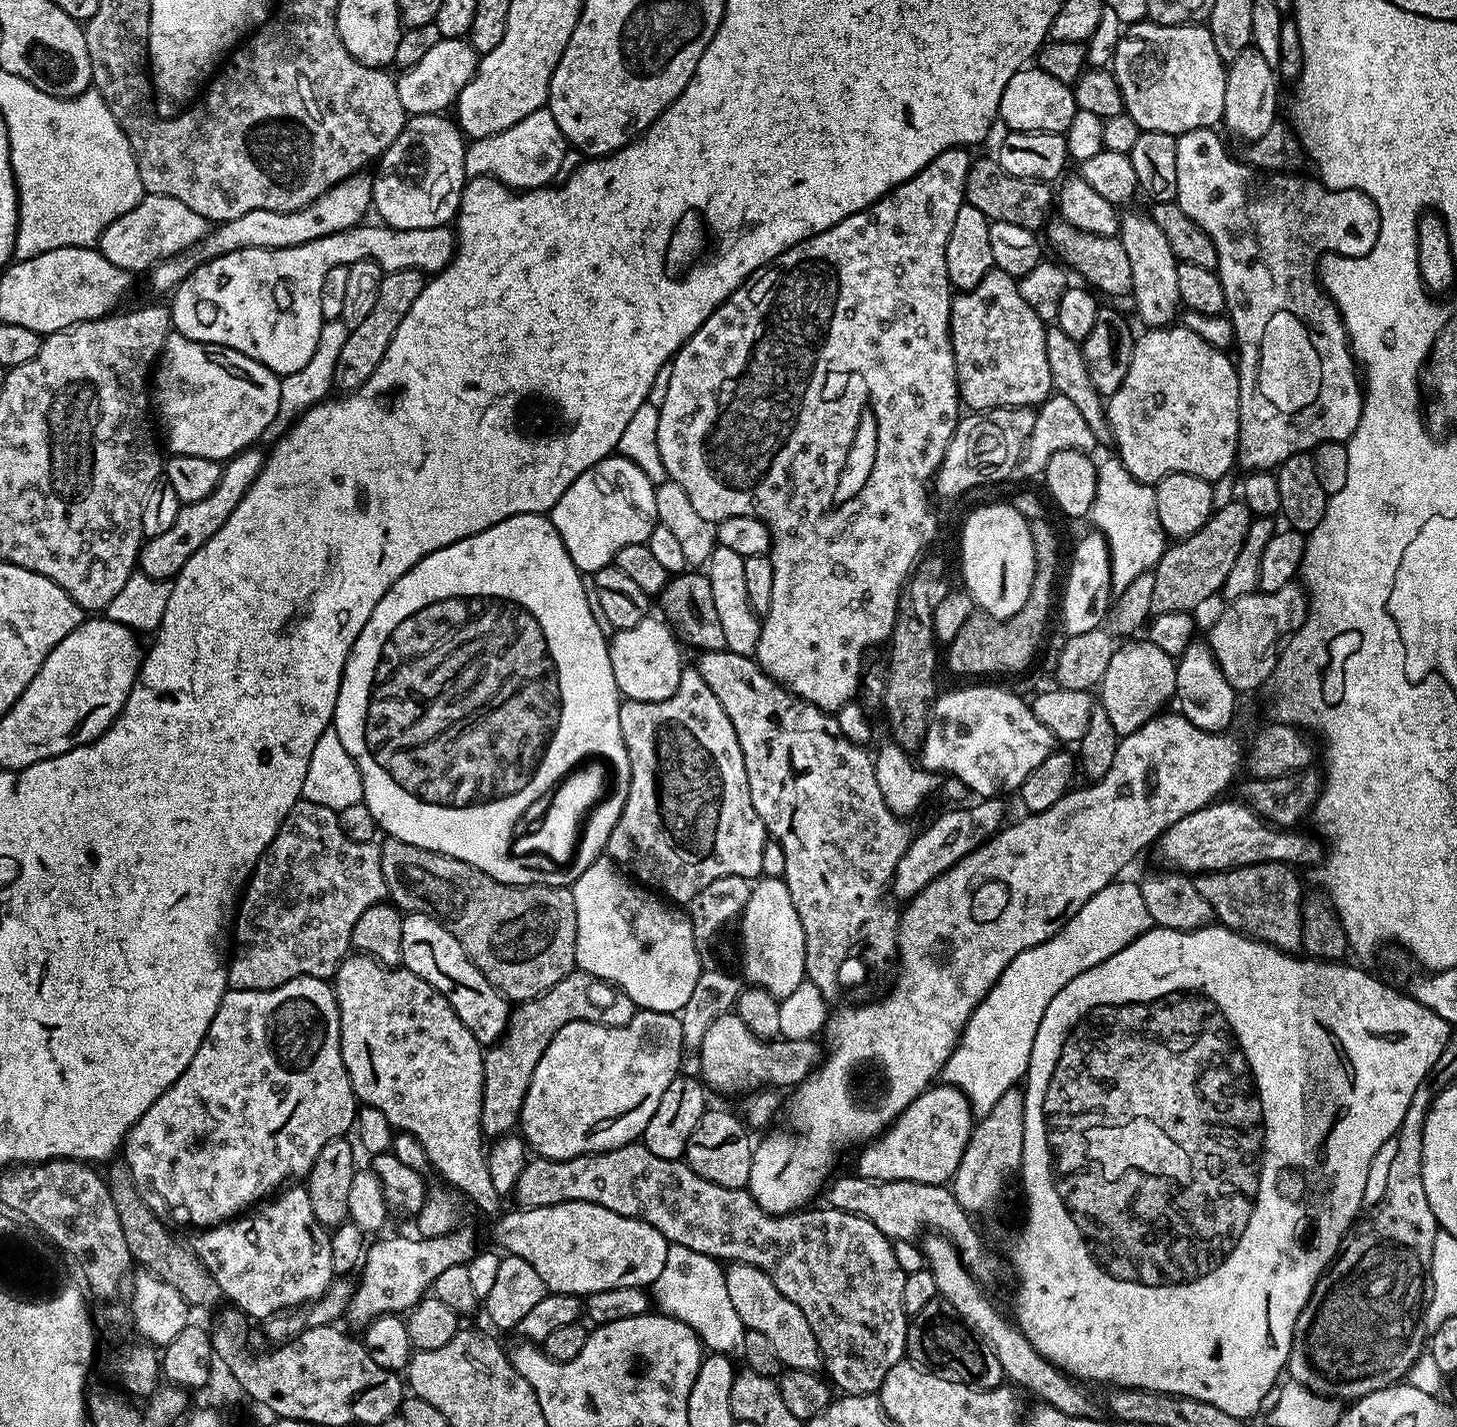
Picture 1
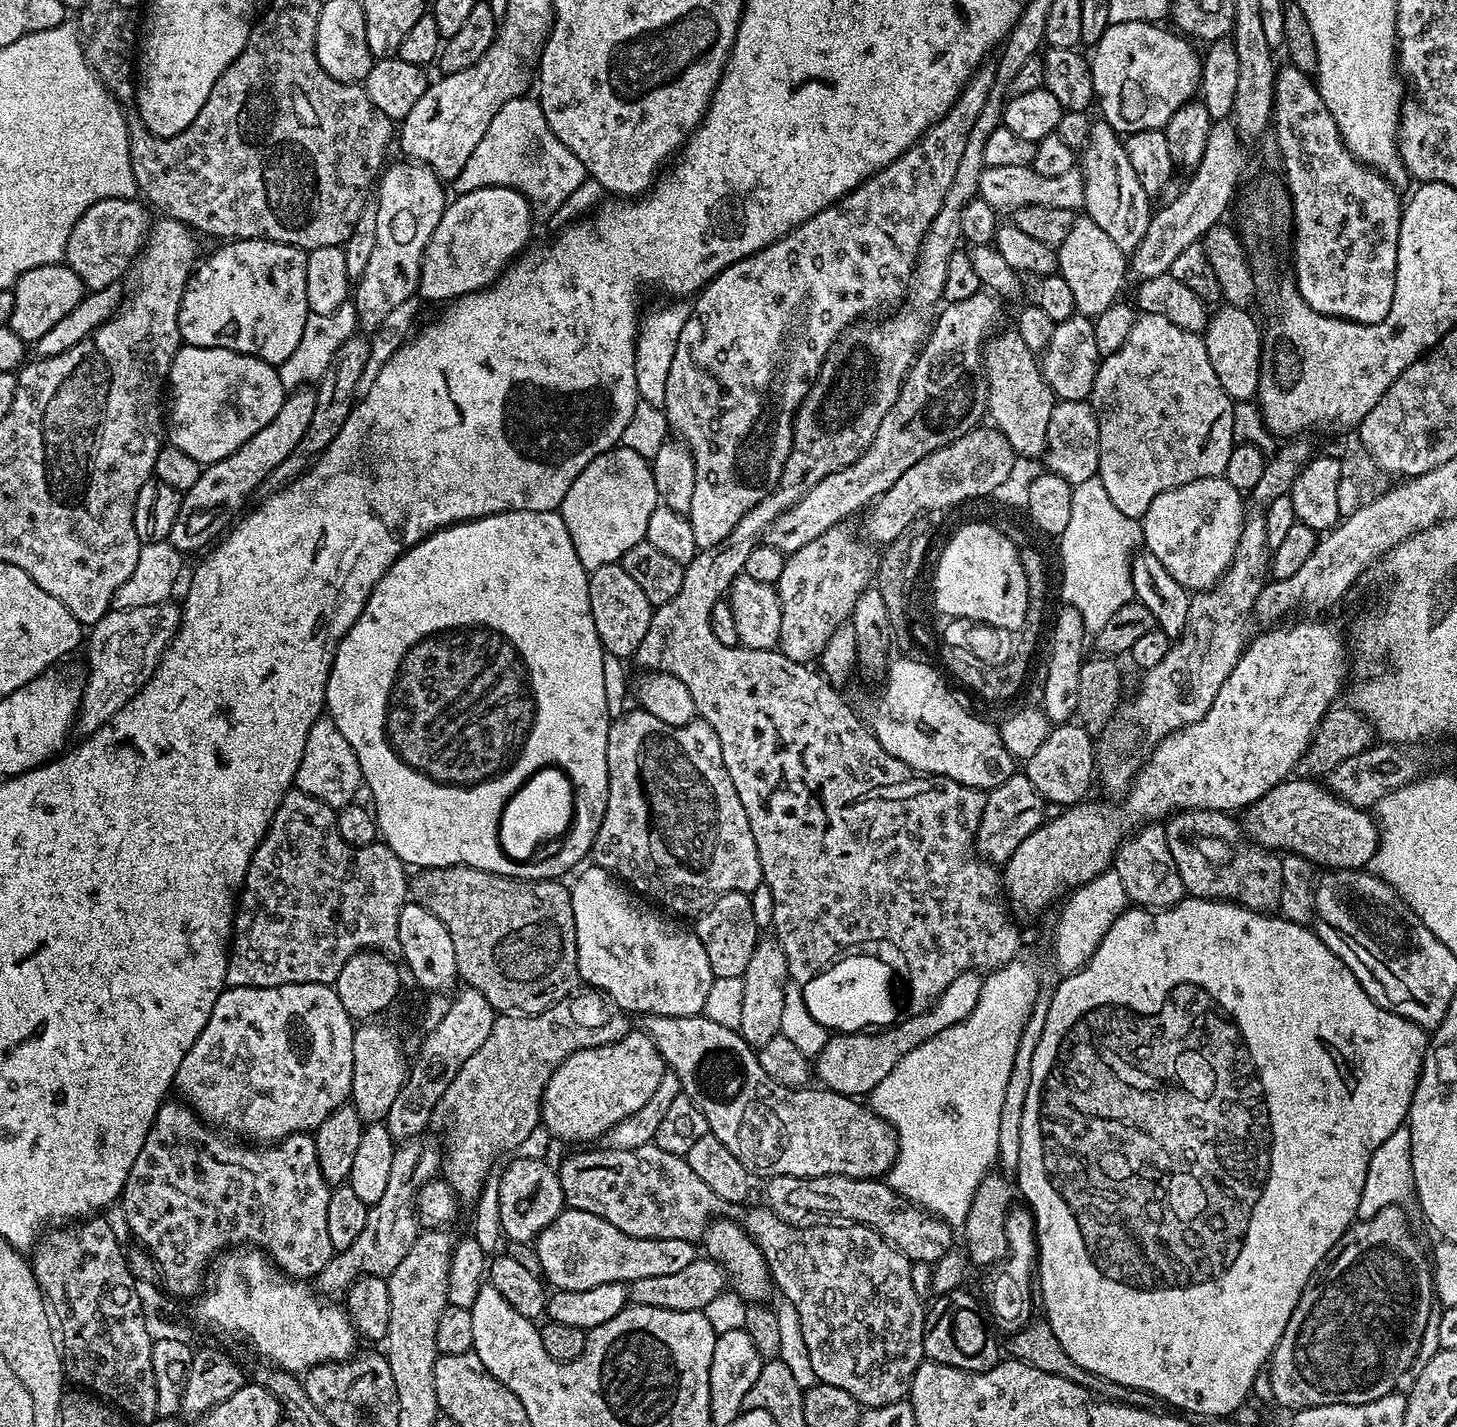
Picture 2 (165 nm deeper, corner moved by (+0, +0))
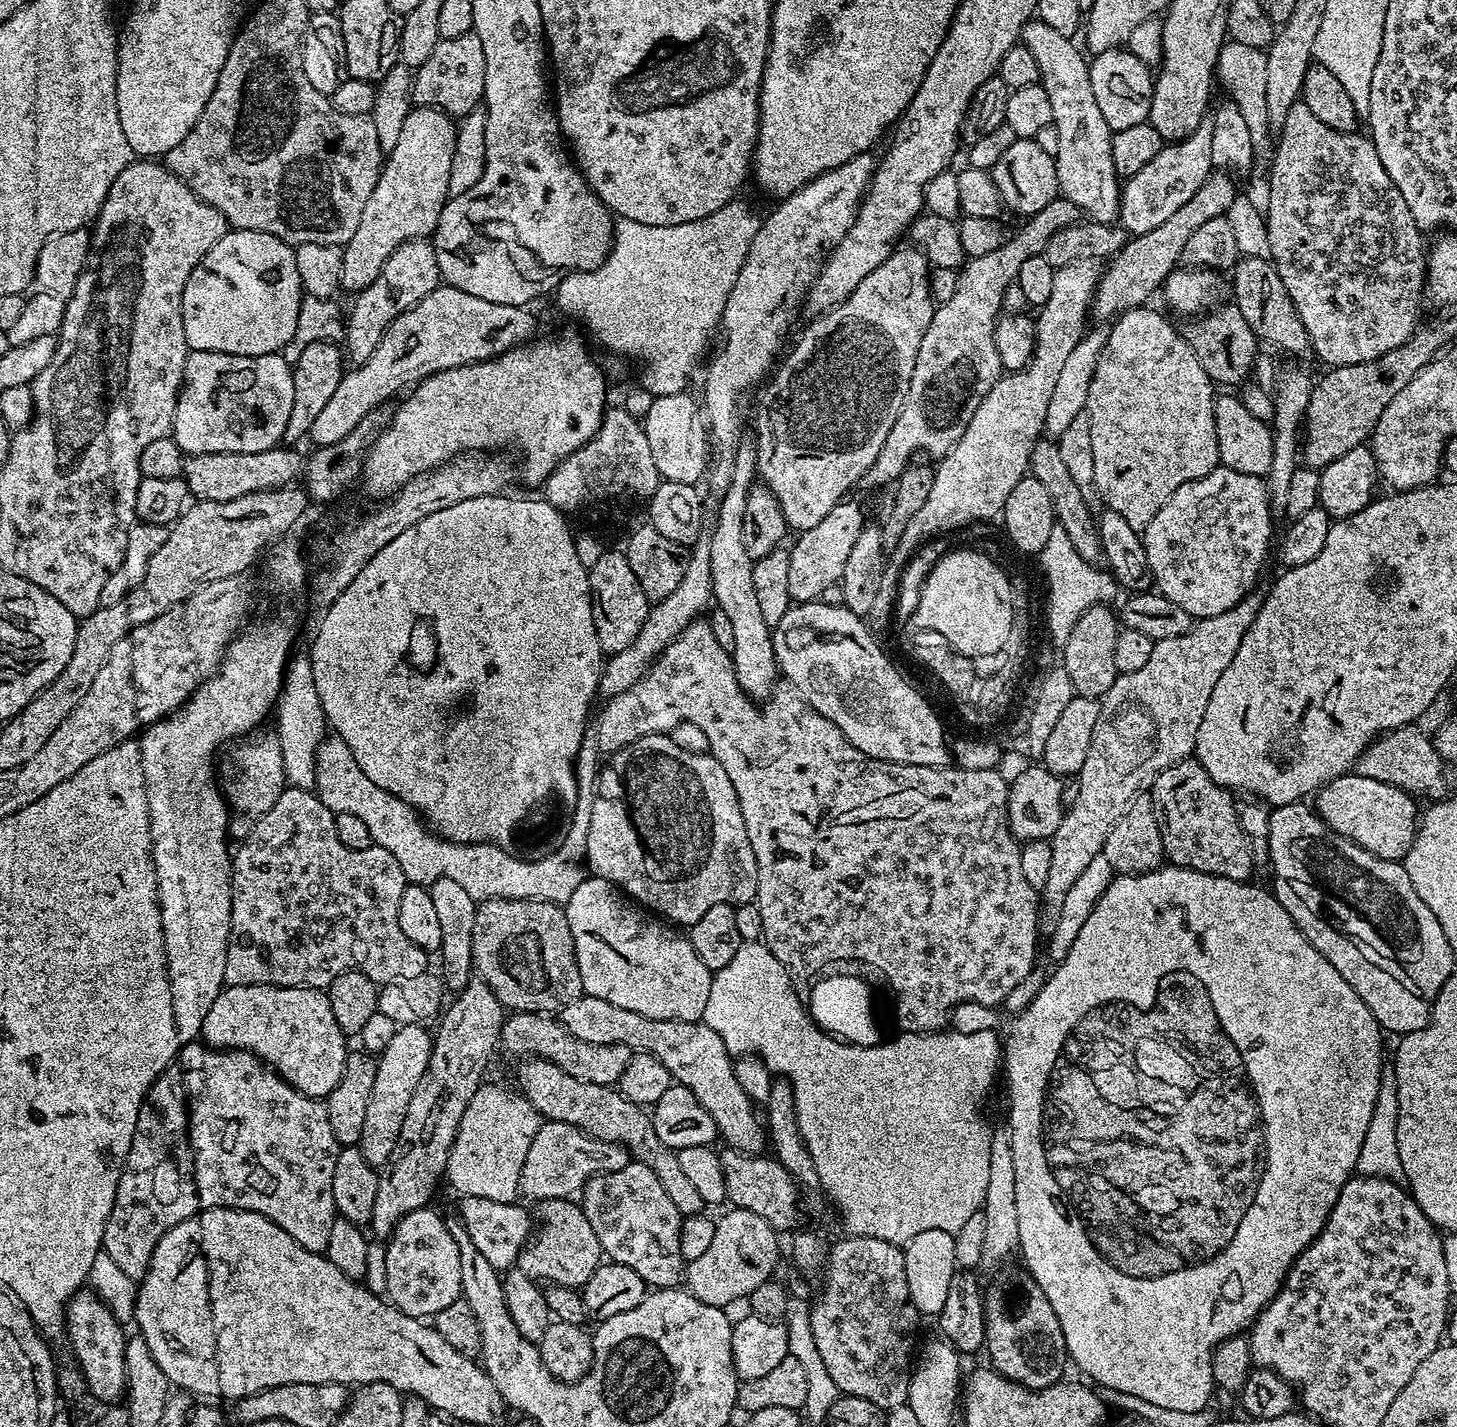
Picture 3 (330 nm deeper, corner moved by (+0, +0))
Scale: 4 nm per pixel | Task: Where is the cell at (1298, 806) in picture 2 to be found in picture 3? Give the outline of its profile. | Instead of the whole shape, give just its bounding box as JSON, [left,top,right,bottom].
[1315,774,1417,861]

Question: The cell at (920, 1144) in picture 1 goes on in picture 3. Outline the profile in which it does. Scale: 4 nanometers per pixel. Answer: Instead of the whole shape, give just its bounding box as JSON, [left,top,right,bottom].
[558,994,765,1154]

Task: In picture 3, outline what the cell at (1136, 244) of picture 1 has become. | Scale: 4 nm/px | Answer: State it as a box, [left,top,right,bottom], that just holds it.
[1020,18,1122,224]

